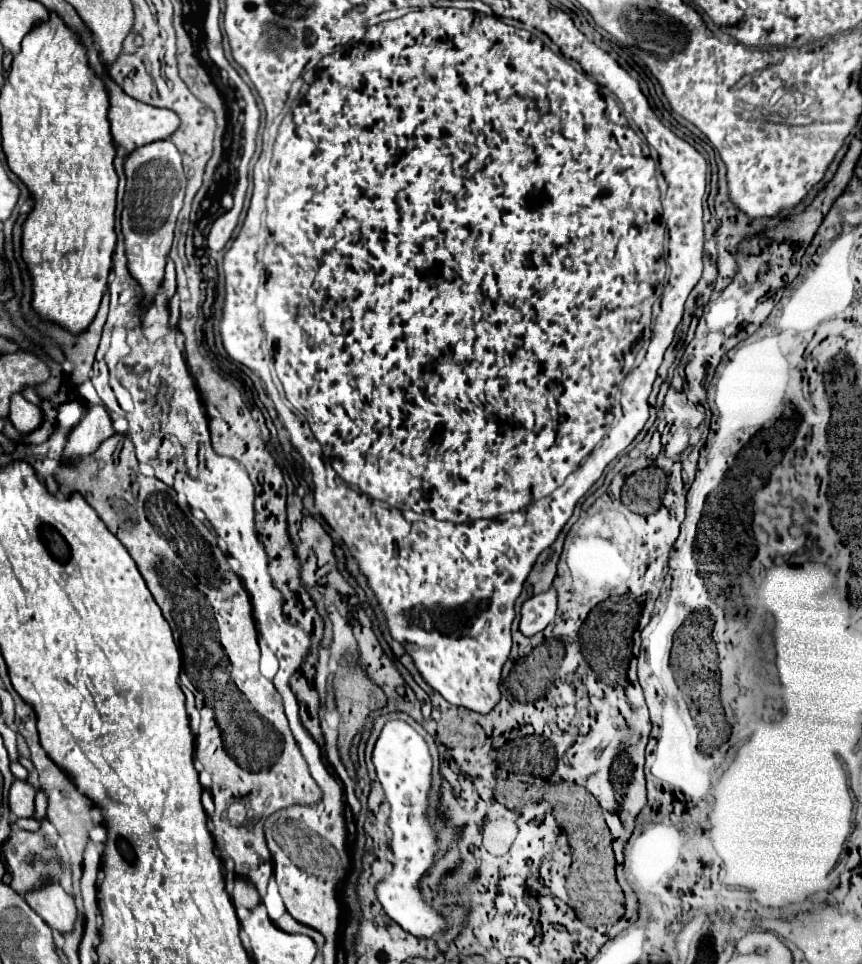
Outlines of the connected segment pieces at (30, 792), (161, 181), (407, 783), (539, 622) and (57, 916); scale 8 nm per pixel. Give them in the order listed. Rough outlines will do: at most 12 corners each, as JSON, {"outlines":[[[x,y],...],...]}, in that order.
{"outlines":[[[26,780],[10,788],[10,810],[16,818],[34,816],[36,790]],[[172,140],[124,164],[122,232],[132,276],[154,300],[186,194]],[[390,720],[372,762],[392,806],[386,914],[430,940],[448,930],[420,892],[438,856],[428,818],[432,756]],[[556,590],[528,598],[520,610],[520,632],[534,636],[556,616]],[[58,882],[26,894],[52,930],[70,934],[78,908]]]}

